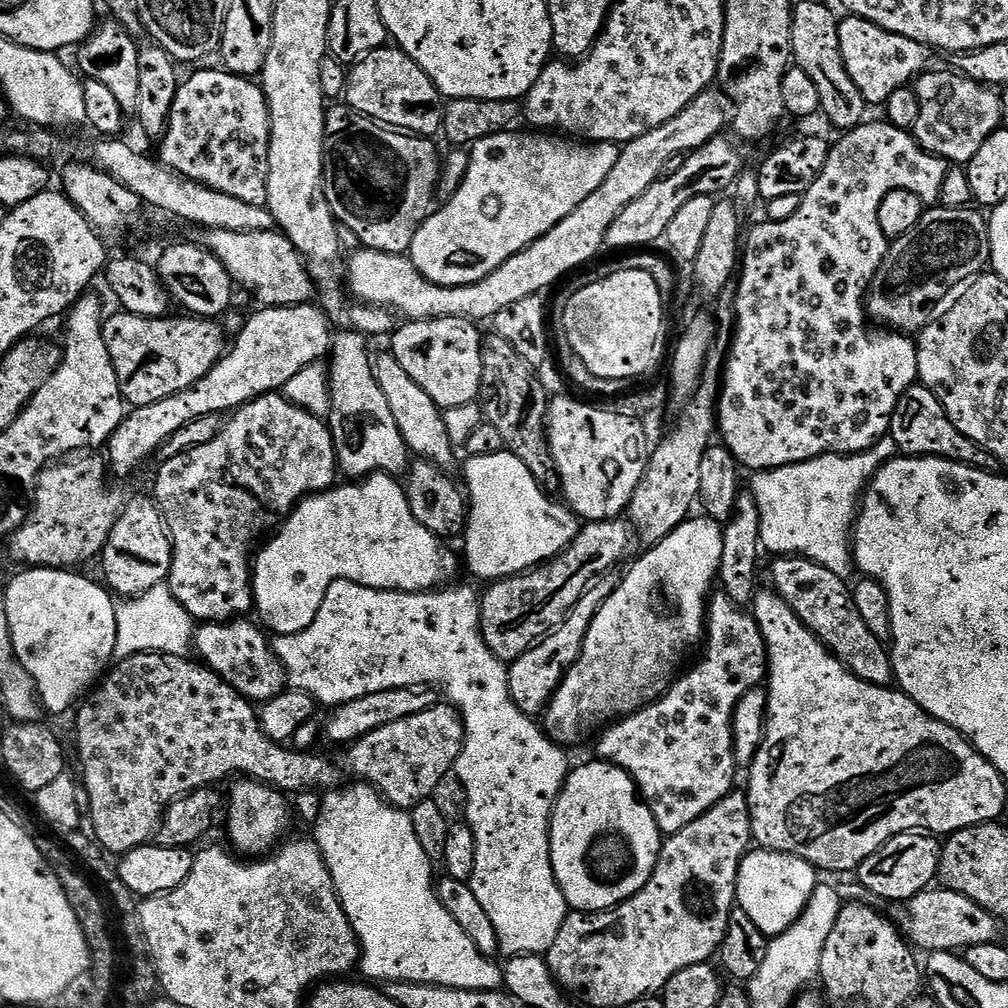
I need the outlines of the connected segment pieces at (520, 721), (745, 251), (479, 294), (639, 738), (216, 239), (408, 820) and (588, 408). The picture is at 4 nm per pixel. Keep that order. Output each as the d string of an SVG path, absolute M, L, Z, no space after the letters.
M336 580L326 590L326 598L310 626L298 634L289 636L276 636L274 647L276 657L280 659L280 665L288 676L288 684L295 691L312 696L317 705L335 706L345 704L354 698L362 698L366 694L378 694L382 690L398 690L399 688L424 688L435 686L441 693L445 692L447 703L451 704L464 718L464 749L460 757L456 759L454 776L460 779L464 787L464 796L468 799L468 816L466 822L474 830L474 842L476 853L474 854L474 874L471 878L471 886L474 890L474 898L482 902L482 910L486 910L490 922L494 922L496 937L500 943L500 952L505 957L514 956L544 956L554 946L554 938L558 938L558 930L562 930L562 922L569 914L568 900L562 894L562 890L556 881L554 866L552 865L552 851L550 850L550 838L552 837L552 808L556 805L556 799L568 777L570 763L564 757L565 749L557 744L543 727L536 725L537 721L527 716L510 698L510 686L508 685L508 664L497 659L496 655L486 646L484 635L480 632L480 600L468 588L456 588L453 592L448 590L433 590L430 592L387 592L386 590L374 590L366 586L358 586L349 580Z
M865 122L845 131L841 136L844 137L837 144L833 143L829 147L826 166L822 166L822 174L799 201L800 209L790 213L785 220L772 220L769 224L760 224L757 228L750 229L749 232L747 229L746 239L742 244L742 263L738 268L738 283L735 285L737 288L736 304L734 303L734 331L730 336L730 351L727 353L726 363L722 369L718 436L719 439L720 436L724 439L721 440L723 447L732 452L737 464L745 469L752 468L753 473L768 472L771 468L790 466L819 456L853 456L870 450L881 438L889 435L892 415L898 402L918 380L918 354L915 343L907 335L870 326L866 319L868 288L872 285L872 279L878 274L878 270L884 265L884 256L888 253L890 243L882 234L882 226L878 226L878 206L882 206L882 198L886 198L890 190L910 190L910 194L918 194L918 198L922 198L925 202L939 201L942 182L946 182L950 165L942 157L925 152L917 144L916 137L911 131L895 128L887 122L881 124Z
M716 90L703 92L698 98L694 98L694 102L690 102L690 106L686 106L686 110L682 110L679 116L670 118L670 122L623 145L618 162L606 182L598 190L594 190L594 194L590 194L590 198L586 198L582 206L575 208L545 236L502 262L498 270L478 282L466 286L438 286L420 273L418 266L414 266L411 255L390 254L364 248L351 253L347 261L347 291L351 295L353 292L360 299L357 301L361 305L373 304L389 309L405 321L438 318L462 318L473 322L495 321L496 315L514 306L514 302L522 302L522 298L547 293L547 288L554 287L563 276L570 275L575 268L590 263L600 251L605 251L604 239L610 226L614 226L618 214L622 214L626 206L642 198L649 186L665 175L666 169L673 161L717 139L723 133L720 132L723 128L726 128L726 104L721 93Z
M716 595L711 597L708 605L704 657L692 669L689 667L659 700L607 727L595 752L599 759L607 760L630 774L664 834L682 830L733 791L735 784L732 783L736 780L738 765L732 720L736 717L738 702L750 690L761 687L768 674L768 647L751 611L734 603L726 595Z
M208 230L203 233L203 247L220 260L237 285L252 292L257 305L266 308L289 308L309 303L314 296L312 275L299 250L279 230L271 232L231 232Z
M352 782L347 786L341 787L339 790L325 791L323 796L324 801L320 804L320 813L316 816L314 839L318 847L320 847L320 853L326 862L326 866L330 870L330 878L336 887L336 897L340 899L342 910L354 930L357 942L360 943L360 962L358 968L359 971L364 971L363 979L368 982L388 980L387 983L389 985L429 984L435 988L453 988L463 992L497 991L504 982L503 967L499 963L496 965L497 961L495 959L483 956L478 950L478 946L474 946L474 942L470 942L466 930L462 930L462 926L458 926L458 922L454 922L454 918L450 918L450 914L446 914L446 906L442 906L442 902L436 897L434 875L432 876L433 861L429 860L426 850L422 850L422 845L418 843L418 834L414 834L414 822L411 815L405 809L395 808L376 789L363 782Z
M568 396L555 397L549 403L548 445L560 475L563 499L581 521L615 520L627 513L650 455L644 427L639 420L622 418L614 410L607 412Z

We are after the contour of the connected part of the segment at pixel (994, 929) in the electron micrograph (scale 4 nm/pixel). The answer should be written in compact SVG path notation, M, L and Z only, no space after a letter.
M940 886L937 889L937 892L922 891L913 900L905 900L897 907L900 909L894 915L895 923L913 949L921 948L924 954L959 953L974 946L995 944L1001 939L1001 925L982 906L946 887Z

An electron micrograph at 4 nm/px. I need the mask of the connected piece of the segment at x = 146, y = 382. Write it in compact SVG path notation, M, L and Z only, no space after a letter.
M123 310L117 313L103 321L102 331L118 374L120 393L132 408L150 406L192 388L224 357L226 333L215 319L147 320Z

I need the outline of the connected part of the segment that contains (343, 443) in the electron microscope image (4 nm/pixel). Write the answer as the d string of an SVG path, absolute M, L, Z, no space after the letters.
M345 332L332 341L332 364L328 377L330 411L326 417L334 438L339 471L343 475L345 472L348 478L365 478L376 473L403 473L409 467L410 453L378 386L378 378L374 378L373 357L370 352L368 356L369 341L358 332Z

